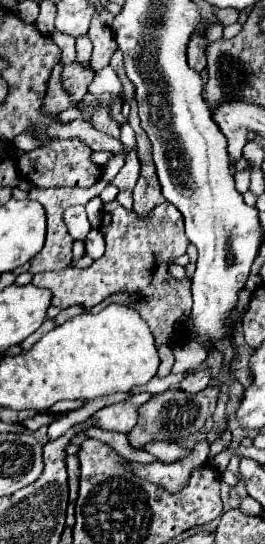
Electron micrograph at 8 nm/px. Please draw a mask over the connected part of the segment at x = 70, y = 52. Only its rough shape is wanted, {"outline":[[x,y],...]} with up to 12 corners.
{"outline":[[60,31],[52,33],[52,41],[62,49],[62,65],[76,59],[72,37]]}

